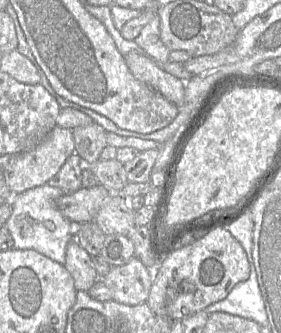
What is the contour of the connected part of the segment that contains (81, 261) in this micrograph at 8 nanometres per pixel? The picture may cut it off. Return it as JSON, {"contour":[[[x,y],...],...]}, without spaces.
{"contour":[[[76,238],[67,245],[64,266],[72,275],[77,291],[88,291],[99,279],[91,255],[81,247]]]}

